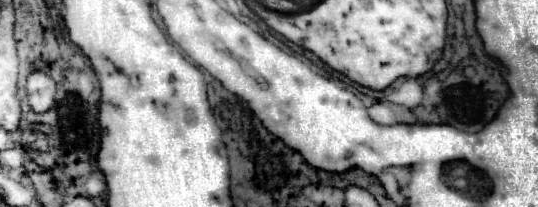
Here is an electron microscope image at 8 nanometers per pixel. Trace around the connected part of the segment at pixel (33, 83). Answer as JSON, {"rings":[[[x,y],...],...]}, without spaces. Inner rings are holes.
{"rings":[[[33,72],[27,78],[27,96],[29,96],[29,106],[33,112],[43,114],[47,112],[53,102],[55,102],[55,82],[43,72]]]}

